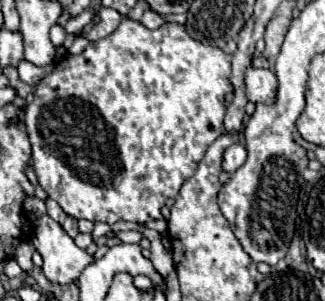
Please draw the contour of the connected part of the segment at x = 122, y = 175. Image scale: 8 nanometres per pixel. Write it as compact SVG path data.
M128 17L122 19L120 27L112 35L90 43L80 55L70 55L70 53L64 55L60 61L56 61L54 71L42 77L42 81L34 89L34 101L26 105L26 129L32 143L32 167L40 187L48 193L50 199L54 199L62 207L66 215L74 219L88 219L92 223L102 221L108 225L114 225L120 219L132 223L162 219L160 209L164 207L166 199L178 195L182 183L194 175L208 145L224 133L224 113L226 113L224 97L226 93L232 91L230 59L232 57L226 55L222 49L192 39L186 27L180 23L166 23L158 29L148 29L140 21L132 21Z

